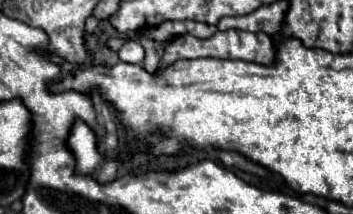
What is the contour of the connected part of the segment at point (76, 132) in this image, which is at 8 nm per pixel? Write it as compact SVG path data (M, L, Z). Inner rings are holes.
M83 120L73 122L67 136L67 148L75 158L75 174L91 176L105 162L105 154L97 150L99 140L95 132Z

